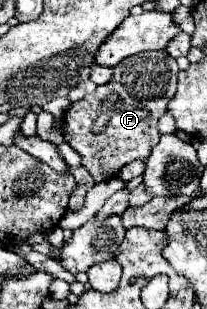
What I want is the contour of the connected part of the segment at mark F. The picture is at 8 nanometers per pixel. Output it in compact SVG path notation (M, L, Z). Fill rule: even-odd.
M165 50L145 52L127 58L127 84L125 73L117 72L121 81L113 77L107 84L97 86L93 94L71 104L63 122L63 136L69 146L81 154L85 168L93 174L95 182L115 176L125 164L133 160L147 160L151 148L159 142L157 120L167 112L167 102L175 96L179 66Z

